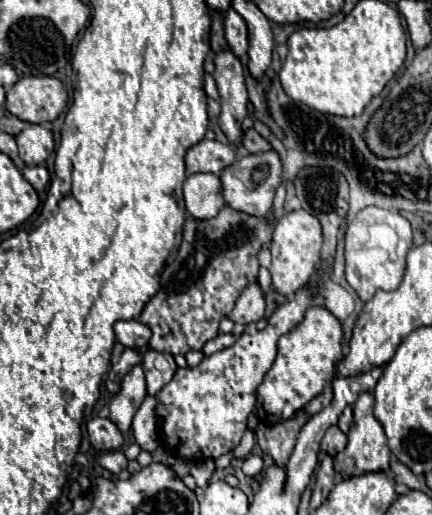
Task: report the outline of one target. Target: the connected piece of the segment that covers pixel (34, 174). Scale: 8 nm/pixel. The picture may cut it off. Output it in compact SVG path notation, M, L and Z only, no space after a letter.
M27 166L27 168L23 170L23 176L27 178L27 182L29 182L39 194L43 194L43 192L47 190L47 186L49 186L49 172L47 172L45 166Z

